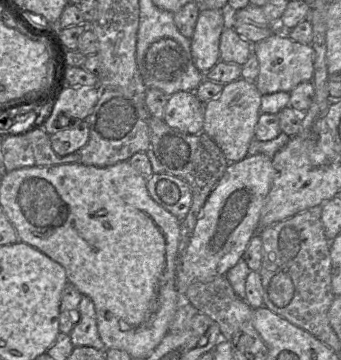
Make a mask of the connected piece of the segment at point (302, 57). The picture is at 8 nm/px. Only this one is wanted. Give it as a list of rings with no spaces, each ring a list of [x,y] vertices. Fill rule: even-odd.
[[[275,31],[269,37],[254,43],[253,52],[259,63],[259,73],[255,84],[261,95],[276,92],[290,93],[300,83],[312,81],[314,75],[312,46],[292,40],[285,31]]]

